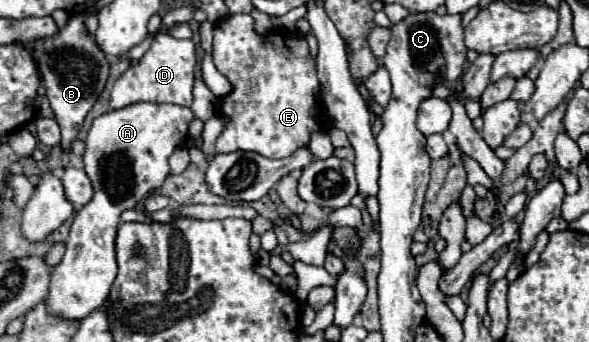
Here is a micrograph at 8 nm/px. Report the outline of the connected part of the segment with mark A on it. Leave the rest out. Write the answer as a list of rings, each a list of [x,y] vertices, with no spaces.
[[[137,102],[119,110],[101,114],[91,124],[87,148],[83,154],[85,172],[93,182],[93,198],[77,214],[69,230],[63,260],[53,268],[49,296],[45,300],[49,312],[73,320],[83,320],[93,308],[99,308],[117,276],[115,236],[121,224],[121,212],[133,210],[149,194],[163,186],[171,174],[169,156],[175,148],[183,148],[189,140],[189,124],[195,118],[191,108],[179,104]]]

